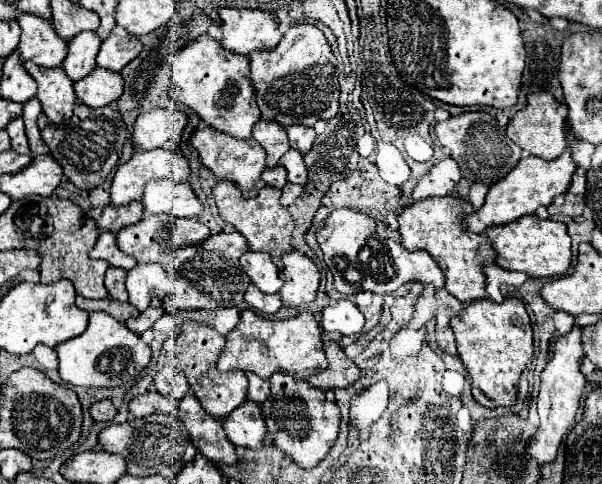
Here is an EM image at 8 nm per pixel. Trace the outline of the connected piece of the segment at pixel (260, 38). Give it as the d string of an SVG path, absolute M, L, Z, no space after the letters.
M220 8L222 46L236 54L250 54L252 50L270 50L282 38L276 18L268 10Z

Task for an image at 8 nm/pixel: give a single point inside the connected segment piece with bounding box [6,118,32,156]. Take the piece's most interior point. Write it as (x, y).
(16, 128)

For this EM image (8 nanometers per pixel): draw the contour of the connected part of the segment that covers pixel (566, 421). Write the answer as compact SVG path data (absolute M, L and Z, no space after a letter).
M574 326L568 336L556 338L554 342L554 356L546 364L542 372L542 384L538 394L538 416L540 426L536 434L528 440L528 454L540 462L540 468L546 464L552 464L556 460L556 450L562 444L564 436L570 432L570 428L576 422L576 412L580 406L582 390L584 390L584 376L580 372L580 358L582 358L582 344L580 344L580 328Z

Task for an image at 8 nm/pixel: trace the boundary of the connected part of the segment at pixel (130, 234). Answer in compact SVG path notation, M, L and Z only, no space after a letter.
M150 214L132 226L124 226L116 236L120 250L134 256L138 262L158 262L164 250L176 250L190 244L200 244L210 236L208 226L204 226L198 218L176 218L172 214Z

